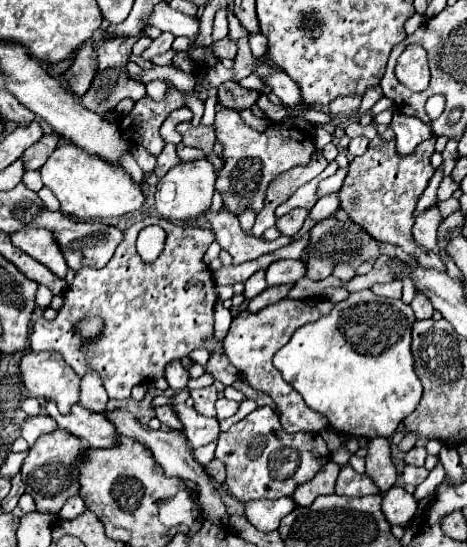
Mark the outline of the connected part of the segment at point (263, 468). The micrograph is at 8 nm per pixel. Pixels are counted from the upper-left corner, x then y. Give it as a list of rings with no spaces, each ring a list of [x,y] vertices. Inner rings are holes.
[[[261,406],[245,420],[241,420],[241,424],[235,424],[233,428],[229,428],[229,432],[223,432],[219,436],[215,456],[227,466],[229,492],[241,502],[249,502],[259,498],[291,496],[299,484],[309,482],[319,472],[319,468],[329,462],[331,452],[325,440],[315,432],[285,432],[275,412],[267,406]],[[271,464],[275,466],[275,470],[279,470],[279,480],[271,476]]]

